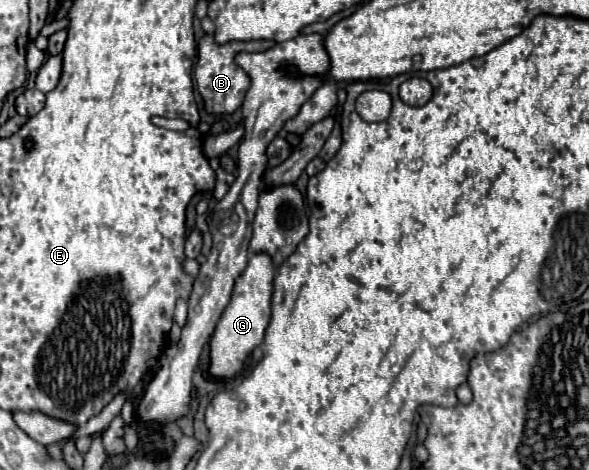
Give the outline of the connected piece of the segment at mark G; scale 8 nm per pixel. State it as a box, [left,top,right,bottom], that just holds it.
[207,254,275,380]

